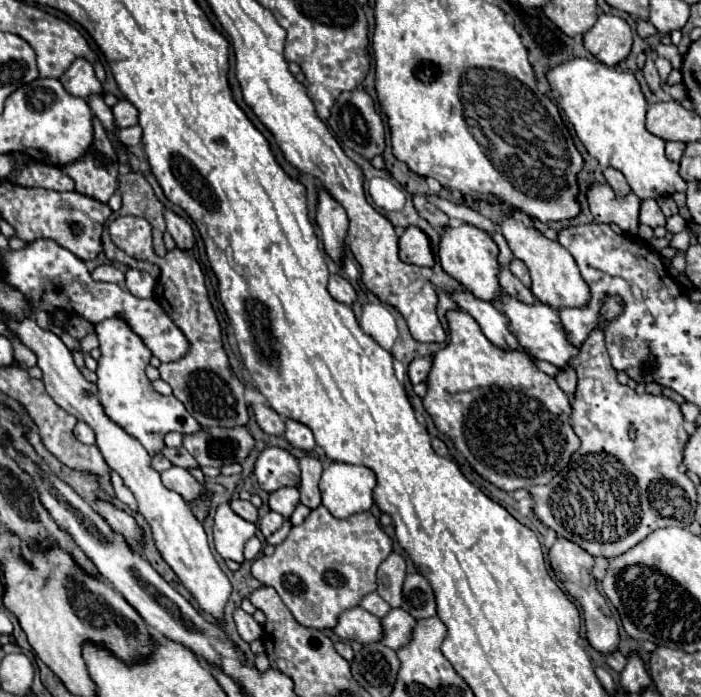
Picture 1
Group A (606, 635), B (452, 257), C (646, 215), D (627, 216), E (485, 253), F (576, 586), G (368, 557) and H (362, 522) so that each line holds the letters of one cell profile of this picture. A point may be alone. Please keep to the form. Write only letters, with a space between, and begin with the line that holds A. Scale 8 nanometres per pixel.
A F
B E
C
D
G H

